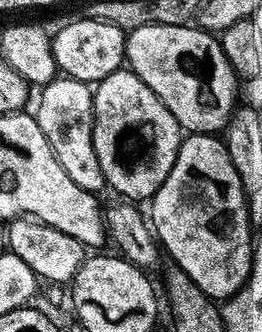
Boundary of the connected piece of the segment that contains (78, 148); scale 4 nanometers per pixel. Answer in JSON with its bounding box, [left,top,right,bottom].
[33,77,104,193]

